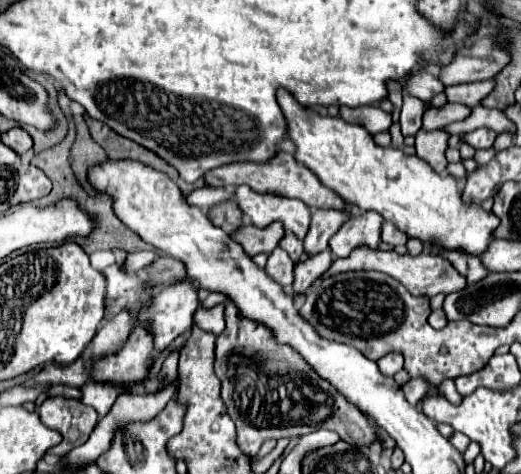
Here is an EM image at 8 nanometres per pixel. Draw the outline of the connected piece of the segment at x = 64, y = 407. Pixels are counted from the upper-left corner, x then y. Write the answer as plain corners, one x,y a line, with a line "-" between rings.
49,397
39,407
39,417
49,429
61,433
63,437
57,447
47,451
57,457
63,457
67,451
83,445
97,425
97,411
93,407
65,397

